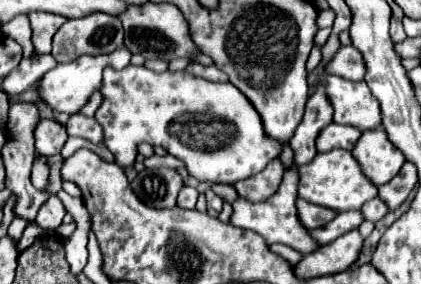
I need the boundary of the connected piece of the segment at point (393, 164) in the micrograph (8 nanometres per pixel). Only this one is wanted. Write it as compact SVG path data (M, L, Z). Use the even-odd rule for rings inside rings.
M384 129L364 131L352 149L356 161L364 167L364 173L374 185L388 183L404 165L404 155L386 137Z

